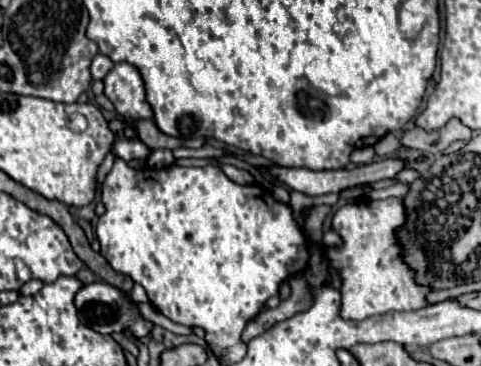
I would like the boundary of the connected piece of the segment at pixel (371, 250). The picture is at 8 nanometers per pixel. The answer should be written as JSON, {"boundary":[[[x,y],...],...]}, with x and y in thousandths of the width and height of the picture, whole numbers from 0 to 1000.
{"boundary":[[[830,541],[738,552],[705,568],[692,596],[692,628],[709,639],[713,672],[680,683],[680,705],[709,743],[709,863],[721,874],[759,874],[813,847],[879,842],[892,787],[867,781],[859,738],[838,716],[821,628],[842,607],[842,574]]]}

